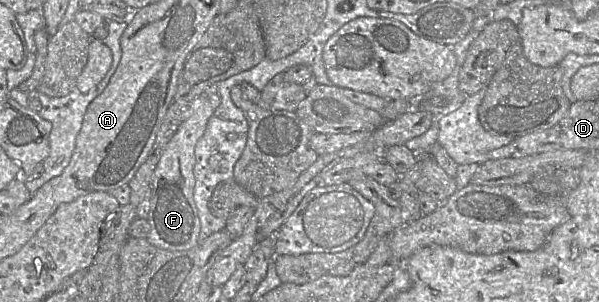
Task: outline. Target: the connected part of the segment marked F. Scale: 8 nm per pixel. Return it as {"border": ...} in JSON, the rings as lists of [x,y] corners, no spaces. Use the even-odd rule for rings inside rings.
{"border":[[[203,93],[191,102],[192,114],[178,128],[164,148],[151,180],[150,210],[147,220],[150,232],[147,241],[153,246],[183,251],[193,248],[199,242],[200,220],[194,202],[195,147],[203,137],[209,118],[221,103],[219,95],[205,96]]]}

